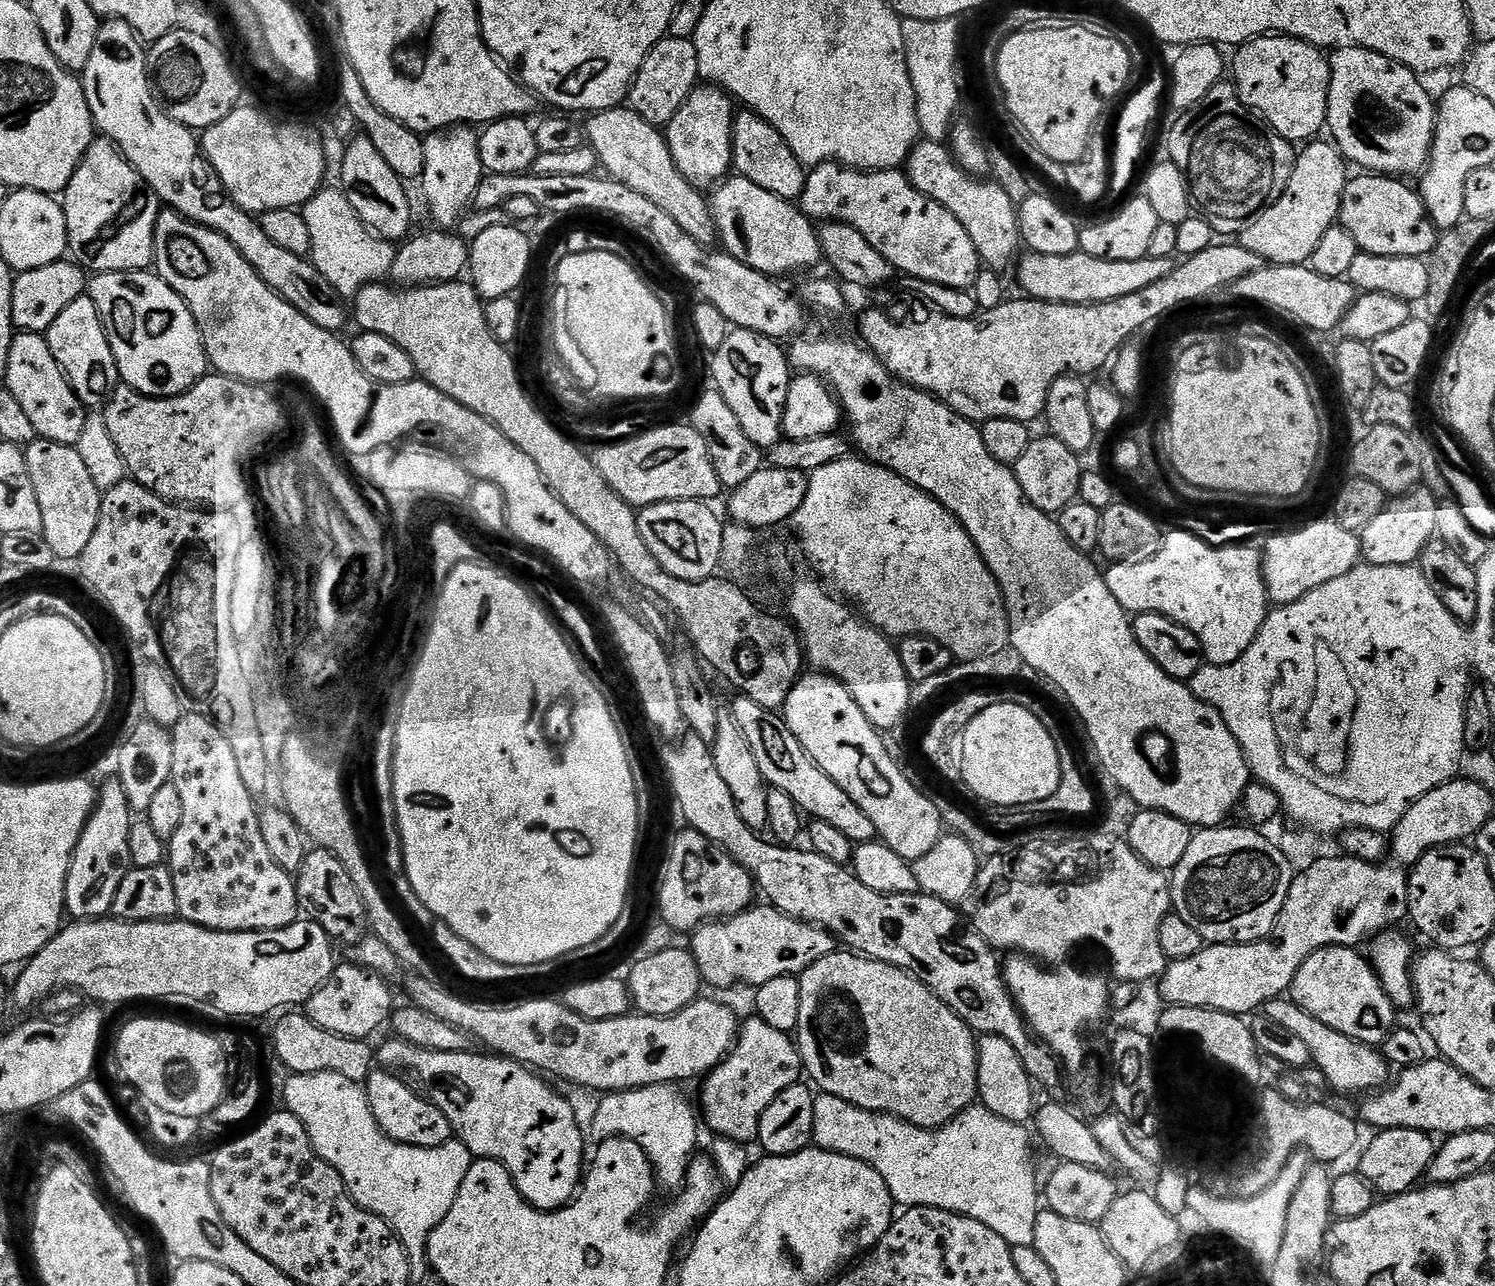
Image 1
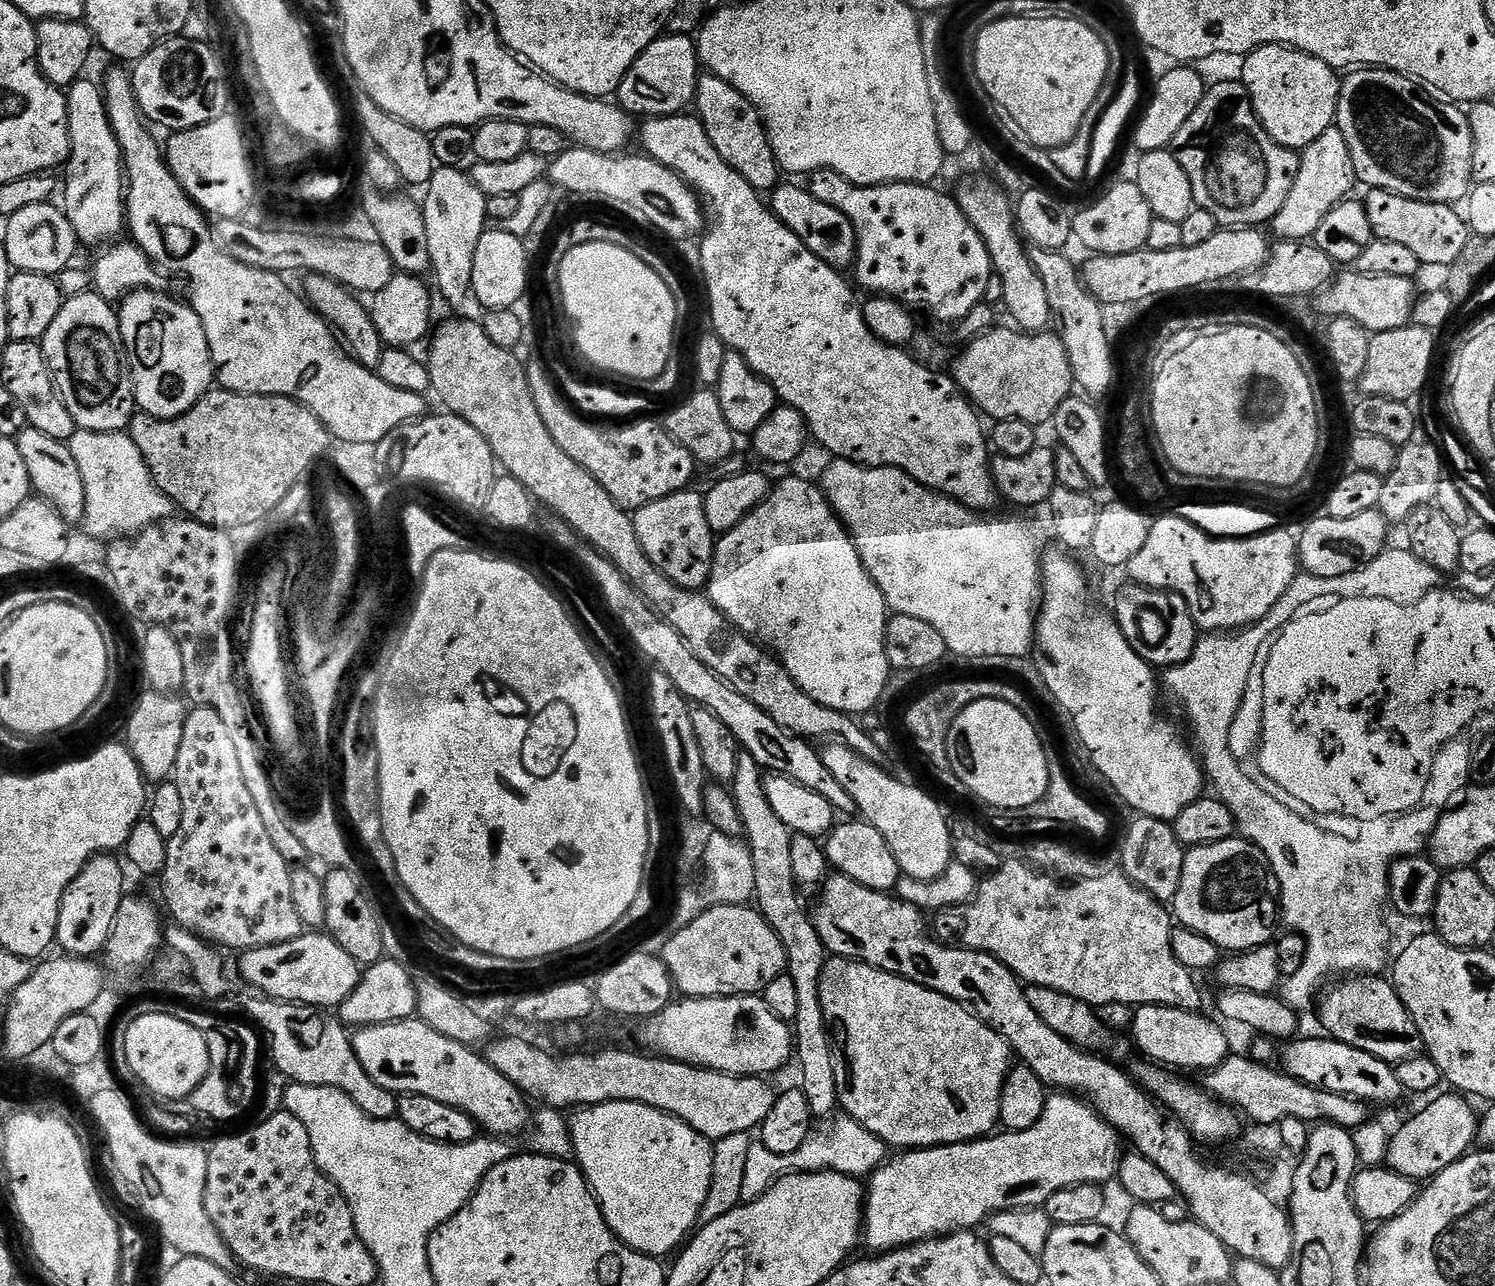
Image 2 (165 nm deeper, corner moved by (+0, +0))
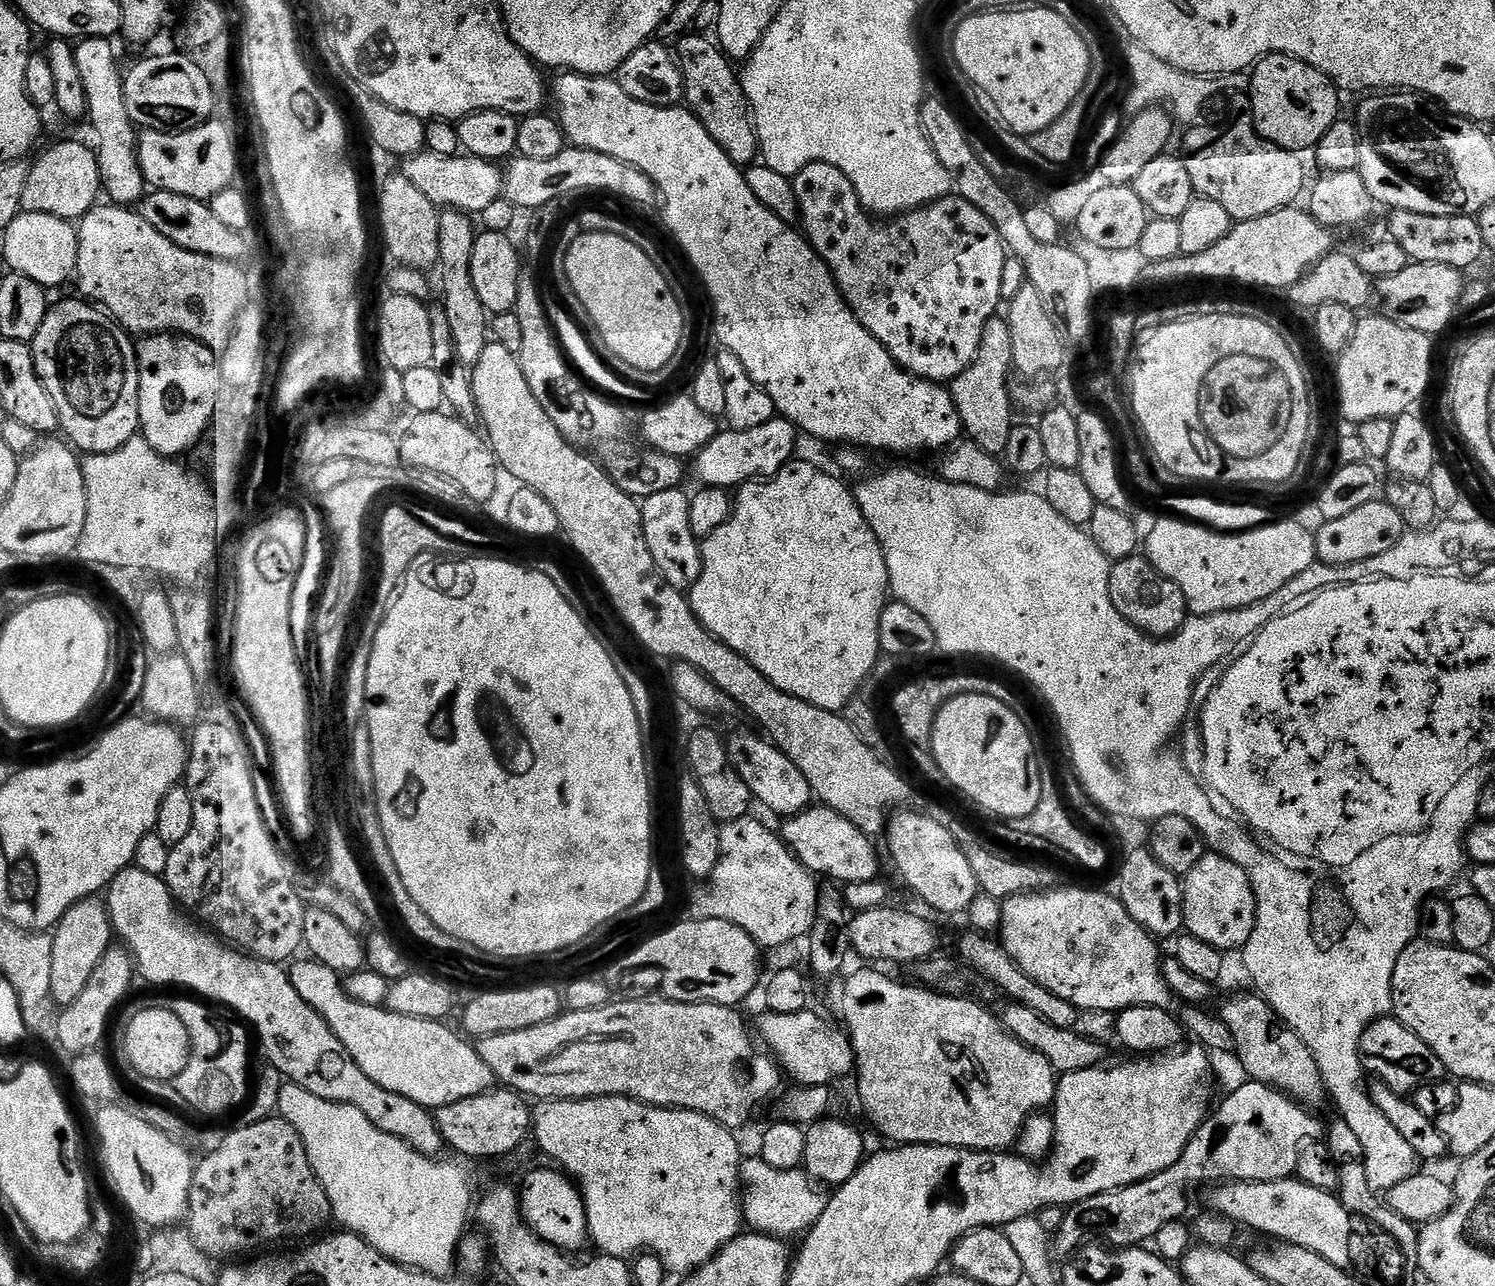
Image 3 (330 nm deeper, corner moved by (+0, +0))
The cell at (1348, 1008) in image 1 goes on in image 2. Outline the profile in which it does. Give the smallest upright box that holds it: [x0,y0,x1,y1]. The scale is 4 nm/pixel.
[1318,974,1425,1066]

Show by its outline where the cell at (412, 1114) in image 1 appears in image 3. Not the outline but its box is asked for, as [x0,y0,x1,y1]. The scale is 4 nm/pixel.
[434,1086,532,1160]

